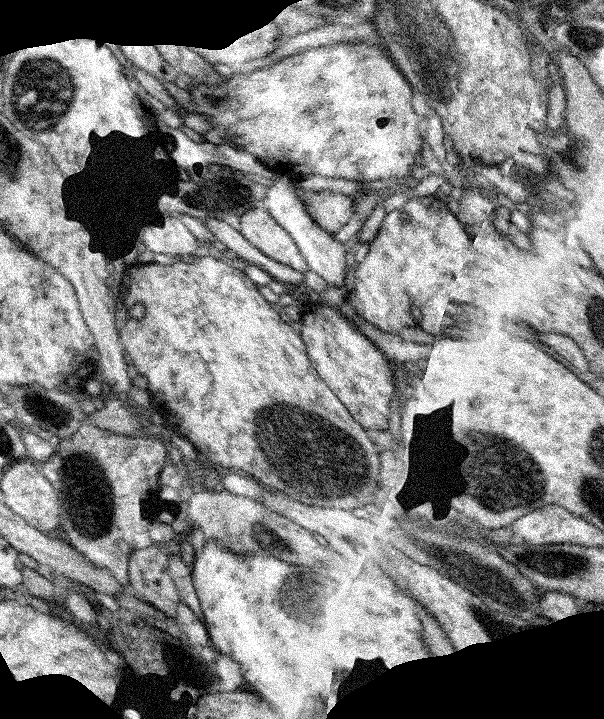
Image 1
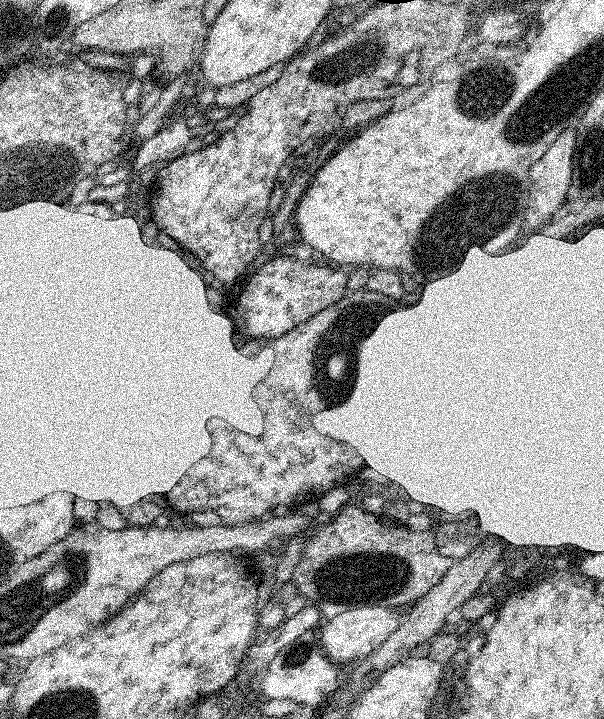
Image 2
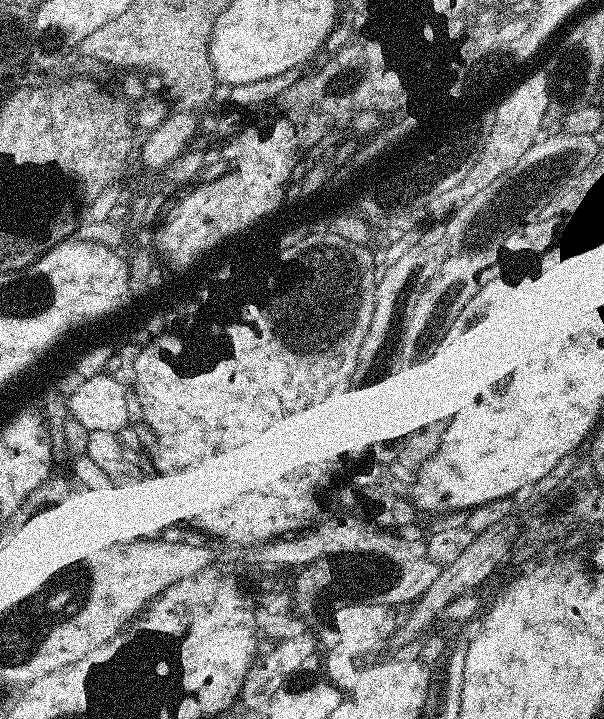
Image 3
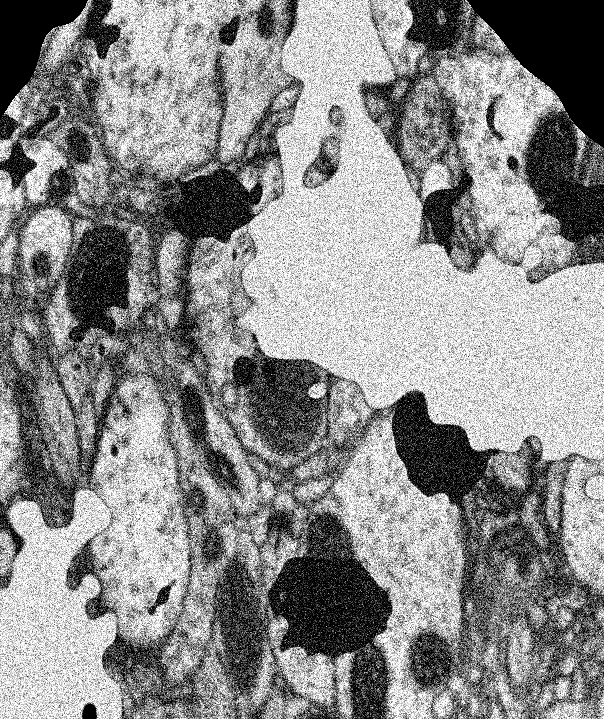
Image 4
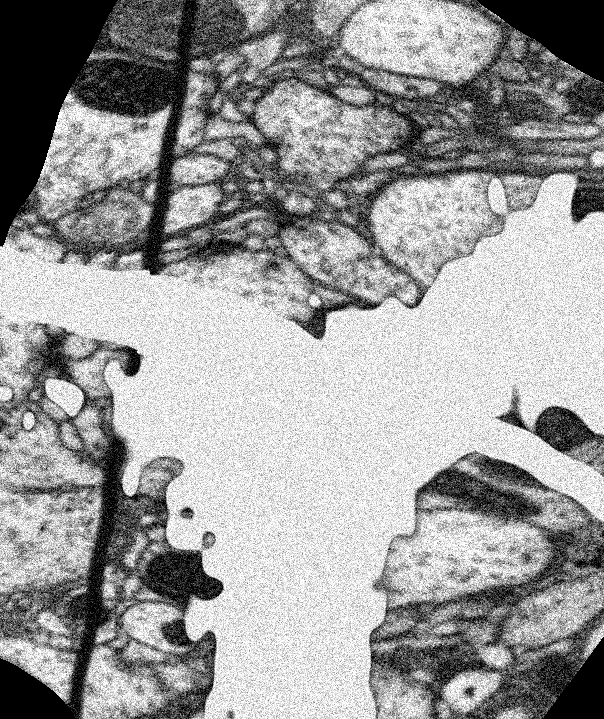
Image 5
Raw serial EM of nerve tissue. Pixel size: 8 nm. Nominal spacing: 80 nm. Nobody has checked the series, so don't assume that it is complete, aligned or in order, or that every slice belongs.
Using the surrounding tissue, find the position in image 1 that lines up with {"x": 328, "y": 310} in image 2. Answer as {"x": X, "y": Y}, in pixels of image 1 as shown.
{"x": 350, "y": 419}

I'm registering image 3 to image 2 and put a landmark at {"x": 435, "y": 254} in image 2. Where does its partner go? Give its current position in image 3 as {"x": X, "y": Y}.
{"x": 397, "y": 195}

